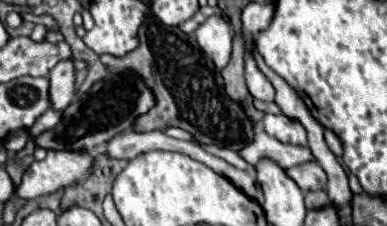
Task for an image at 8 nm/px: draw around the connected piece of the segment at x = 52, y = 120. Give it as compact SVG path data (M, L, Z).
M48 109L48 113L44 113L44 115L40 115L40 117L36 119L36 125L32 125L32 129L30 129L28 133L30 133L32 137L36 137L36 135L44 133L46 129L52 129L60 119L62 119L60 111L52 111L52 109Z

